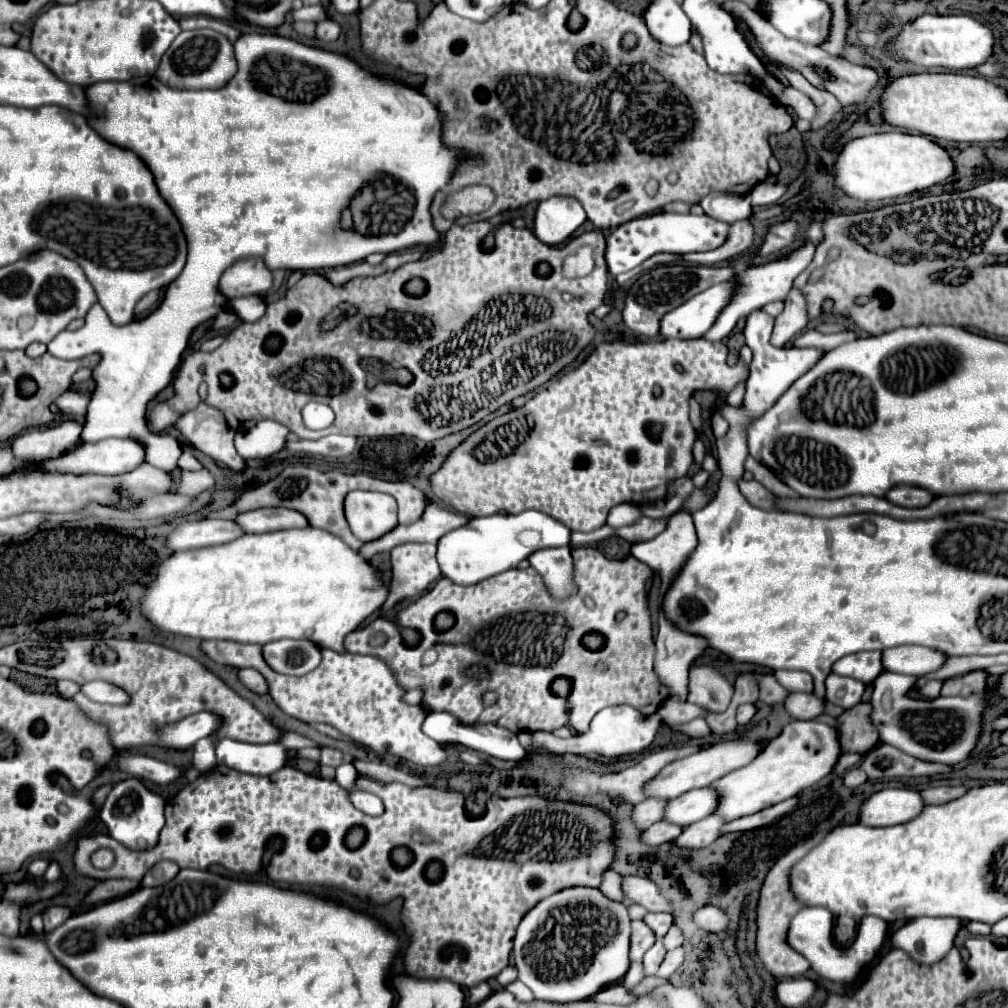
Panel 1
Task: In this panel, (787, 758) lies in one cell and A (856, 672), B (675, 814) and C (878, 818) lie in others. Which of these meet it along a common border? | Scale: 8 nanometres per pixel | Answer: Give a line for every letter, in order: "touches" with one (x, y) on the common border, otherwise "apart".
A: apart
B: touches (719, 797)
C: apart

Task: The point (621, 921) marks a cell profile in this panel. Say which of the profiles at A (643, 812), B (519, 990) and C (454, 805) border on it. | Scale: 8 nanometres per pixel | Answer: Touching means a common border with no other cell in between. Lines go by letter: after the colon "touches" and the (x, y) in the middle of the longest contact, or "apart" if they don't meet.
A: apart
B: touches (528, 988)
C: touches (536, 904)

